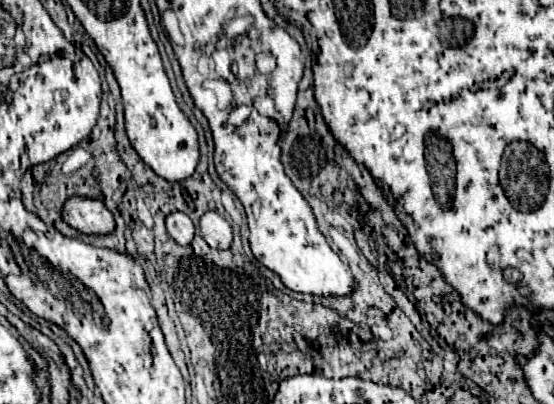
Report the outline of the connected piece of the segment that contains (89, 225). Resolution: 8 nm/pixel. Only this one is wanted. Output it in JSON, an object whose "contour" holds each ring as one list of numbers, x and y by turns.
{"contour":[[68,198,62,216,70,226,86,234,108,234,114,230,114,218,100,200]]}

